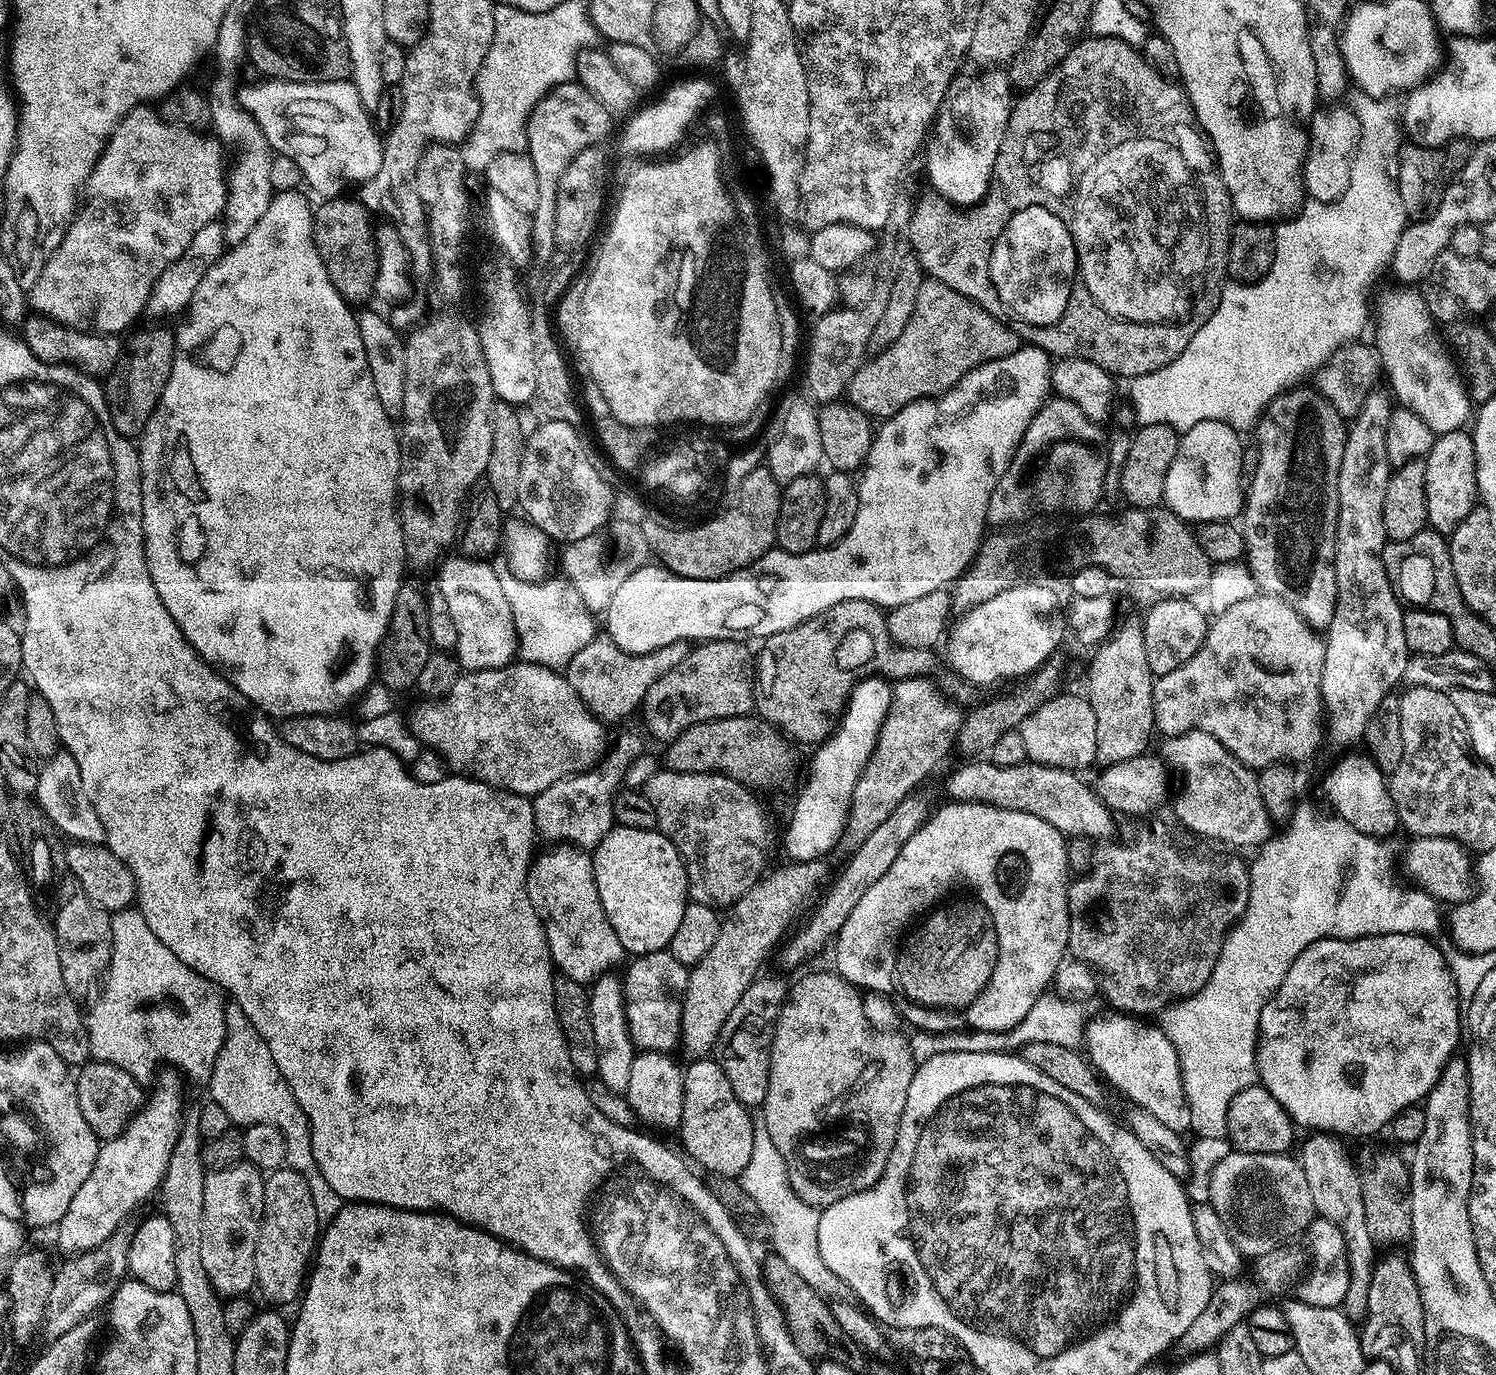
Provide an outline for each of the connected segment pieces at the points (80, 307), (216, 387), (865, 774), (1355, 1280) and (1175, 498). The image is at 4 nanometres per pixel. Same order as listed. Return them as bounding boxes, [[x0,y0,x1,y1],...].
[[27,106,228,334],[138,191,406,717],[838,676,962,858],[1298,1134,1378,1322],[1163,420,1246,524]]

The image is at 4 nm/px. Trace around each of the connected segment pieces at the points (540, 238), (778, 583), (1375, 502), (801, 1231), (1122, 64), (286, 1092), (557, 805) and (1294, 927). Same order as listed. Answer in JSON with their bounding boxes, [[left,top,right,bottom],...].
[[524,82,612,245],[606,346,1053,654],[1320,390,1410,748],[738,1122,850,1301],[1008,35,1232,256],[206,1003,346,1225],[532,740,642,850],[1162,802,1440,1139]]

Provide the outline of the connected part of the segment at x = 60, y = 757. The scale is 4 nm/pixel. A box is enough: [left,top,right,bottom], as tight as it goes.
[34,750,104,844]

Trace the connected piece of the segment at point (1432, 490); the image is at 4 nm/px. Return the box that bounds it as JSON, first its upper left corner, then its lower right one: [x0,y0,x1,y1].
[1423,431,1478,534]

